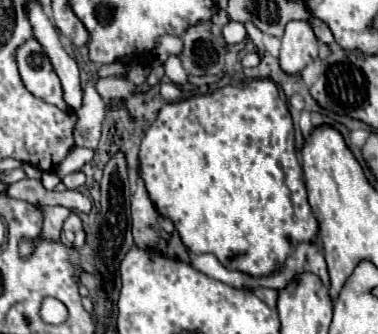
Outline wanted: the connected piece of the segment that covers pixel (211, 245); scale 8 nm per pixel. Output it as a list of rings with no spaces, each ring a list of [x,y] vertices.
[[[268,78],[266,80],[254,80],[246,88],[224,86],[224,88],[214,90],[212,94],[206,94],[206,96],[194,96],[194,98],[186,98],[186,100],[180,100],[180,102],[164,104],[158,118],[148,128],[148,132],[142,140],[138,162],[140,162],[140,176],[146,184],[150,200],[154,202],[160,216],[172,220],[172,224],[176,226],[176,232],[180,234],[186,248],[194,254],[214,254],[220,260],[220,264],[226,266],[228,270],[240,270],[240,272],[246,272],[246,274],[252,274],[252,276],[270,274],[270,272],[282,268],[282,264],[284,264],[284,260],[286,260],[286,256],[288,256],[288,252],[292,250],[294,244],[314,242],[318,238],[318,222],[316,222],[312,208],[308,204],[308,198],[306,198],[302,166],[298,162],[296,148],[294,148],[294,126],[292,126],[290,110],[288,110],[288,104],[280,98],[278,86],[274,82],[270,82]]]

